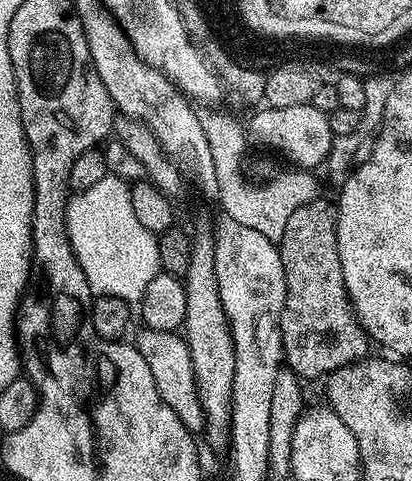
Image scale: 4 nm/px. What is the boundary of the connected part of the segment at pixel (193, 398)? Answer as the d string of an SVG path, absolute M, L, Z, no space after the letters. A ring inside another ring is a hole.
M145 325L139 328L138 336L132 339L132 346L138 350L140 357L144 357L149 371L152 372L152 381L156 381L156 390L160 393L164 405L168 405L168 409L172 409L172 413L180 417L184 429L192 433L205 432L206 414L200 405L200 393L196 389L192 357L185 338L172 331L161 331Z

